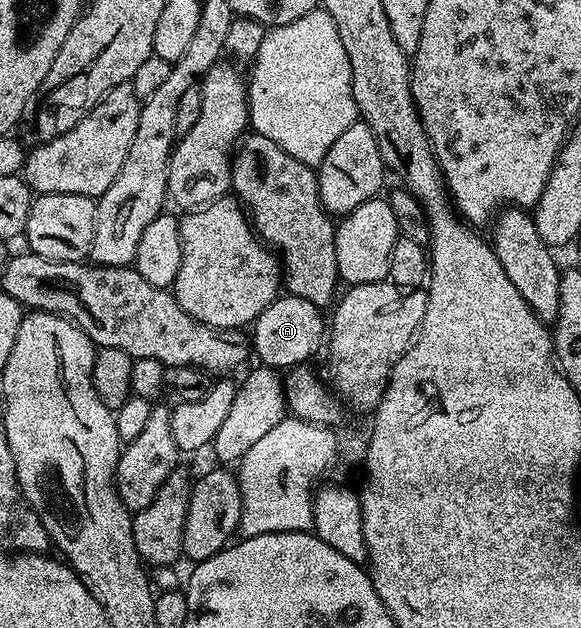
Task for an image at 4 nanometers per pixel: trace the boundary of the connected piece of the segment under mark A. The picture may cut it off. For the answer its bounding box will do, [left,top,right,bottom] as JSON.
[250,294,326,370]

